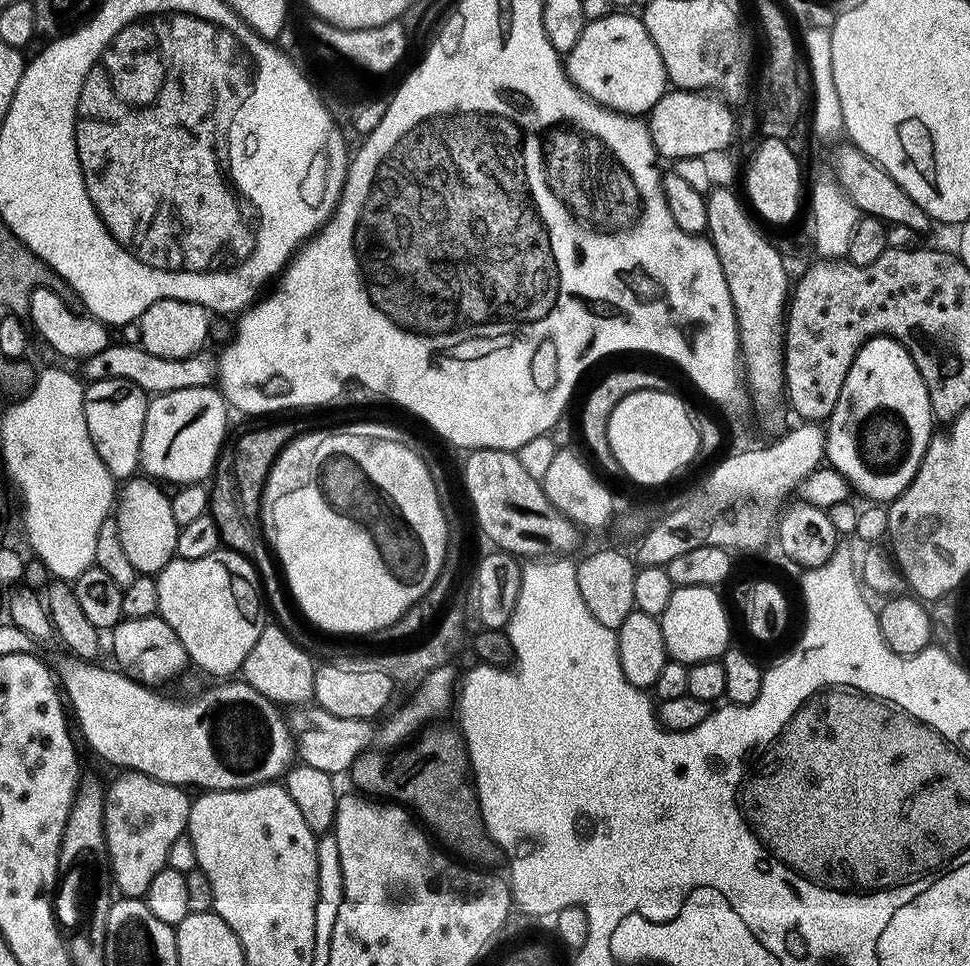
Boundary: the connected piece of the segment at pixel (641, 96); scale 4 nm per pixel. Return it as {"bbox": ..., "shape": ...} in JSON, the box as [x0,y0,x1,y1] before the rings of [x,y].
{"bbox":[566,10,668,117],"shape":[[[612,10],[607,16],[585,23],[578,42],[566,53],[566,71],[573,86],[600,107],[643,117],[664,96],[668,75],[643,19],[628,12]]]}

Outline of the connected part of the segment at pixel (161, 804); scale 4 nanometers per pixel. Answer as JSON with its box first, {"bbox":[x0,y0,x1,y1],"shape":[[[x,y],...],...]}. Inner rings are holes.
{"bbox":[104,771,190,898],"shape":[[[125,771],[106,788],[104,798],[104,839],[106,841],[106,856],[112,859],[112,876],[128,898],[140,898],[145,895],[154,882],[154,874],[158,874],[168,863],[170,842],[174,838],[185,835],[188,826],[188,810],[190,796],[183,787],[176,787],[166,782],[155,780],[144,773]]]}

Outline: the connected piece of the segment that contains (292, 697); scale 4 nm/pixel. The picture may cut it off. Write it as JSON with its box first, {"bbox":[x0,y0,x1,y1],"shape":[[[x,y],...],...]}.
{"bbox":[242,626,317,706],"shape":[[[266,626],[262,634],[258,634],[258,642],[254,642],[250,654],[246,654],[242,680],[277,706],[308,706],[314,700],[316,669],[317,665],[310,653],[299,648],[283,627]]]}

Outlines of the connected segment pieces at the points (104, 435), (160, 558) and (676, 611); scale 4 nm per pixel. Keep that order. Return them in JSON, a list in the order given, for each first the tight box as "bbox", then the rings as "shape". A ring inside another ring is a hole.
[{"bbox":[84,380,149,482],"shape":[[[93,380],[84,390],[86,430],[94,442],[98,458],[120,482],[137,475],[140,468],[140,443],[146,422],[149,397],[128,380]]]},{"bbox":[114,478,179,575],"shape":[[[143,478],[129,479],[119,491],[116,500],[116,509],[114,519],[119,530],[119,537],[122,541],[122,546],[125,547],[125,553],[129,556],[130,562],[133,563],[137,573],[141,575],[157,575],[161,569],[165,568],[175,557],[177,546],[177,534],[179,526],[172,515],[171,499],[169,495],[164,494],[158,487],[157,483]]]},{"bbox":[658,585,728,665],"shape":[[[702,585],[673,587],[670,602],[666,602],[666,610],[658,618],[671,659],[690,665],[703,660],[715,660],[728,651],[728,612],[718,592],[715,587]]]}]

